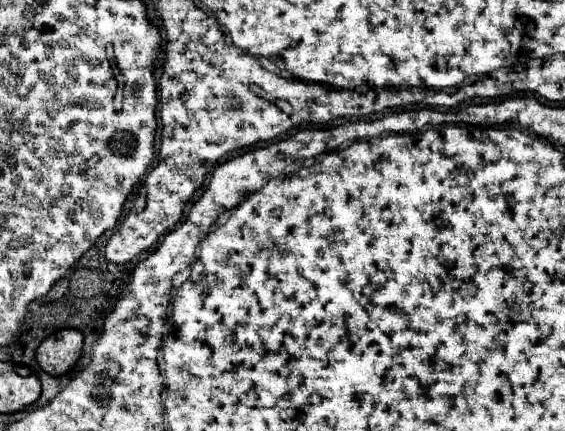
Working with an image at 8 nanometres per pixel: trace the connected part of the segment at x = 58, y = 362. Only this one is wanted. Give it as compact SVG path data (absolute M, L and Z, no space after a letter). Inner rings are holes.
M62 329L40 343L36 359L48 375L56 377L68 373L76 365L76 361L82 357L82 349L82 333L78 329Z

